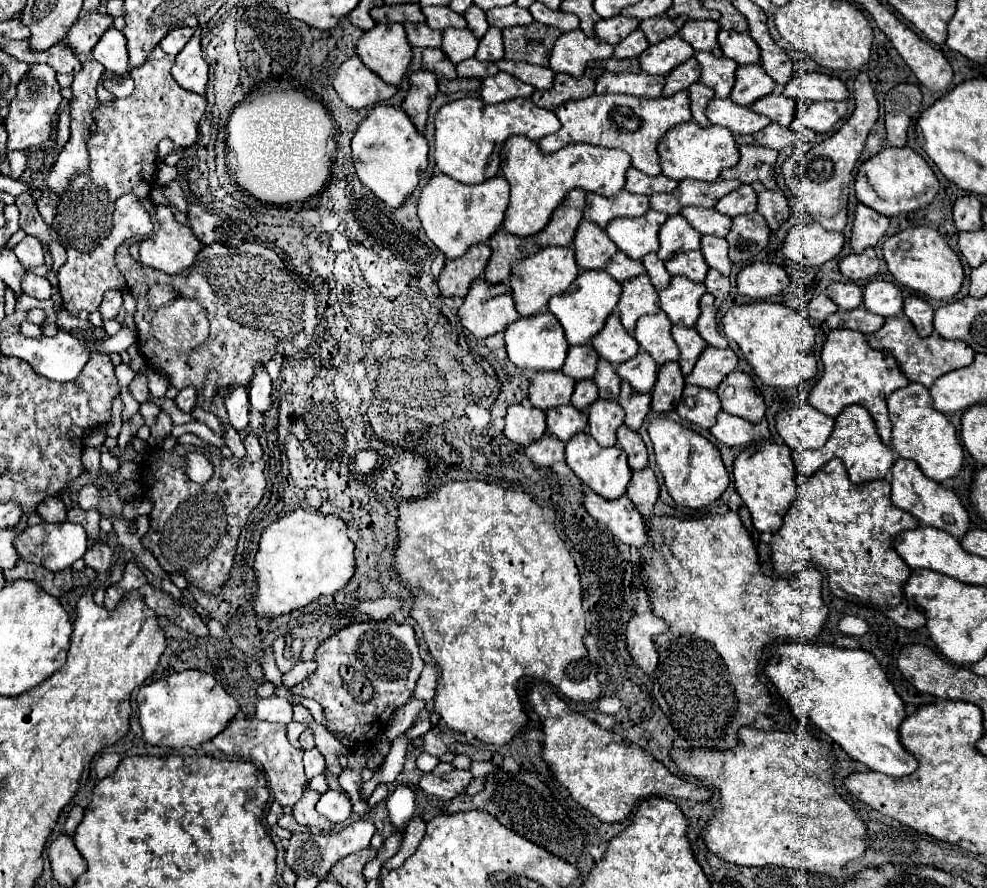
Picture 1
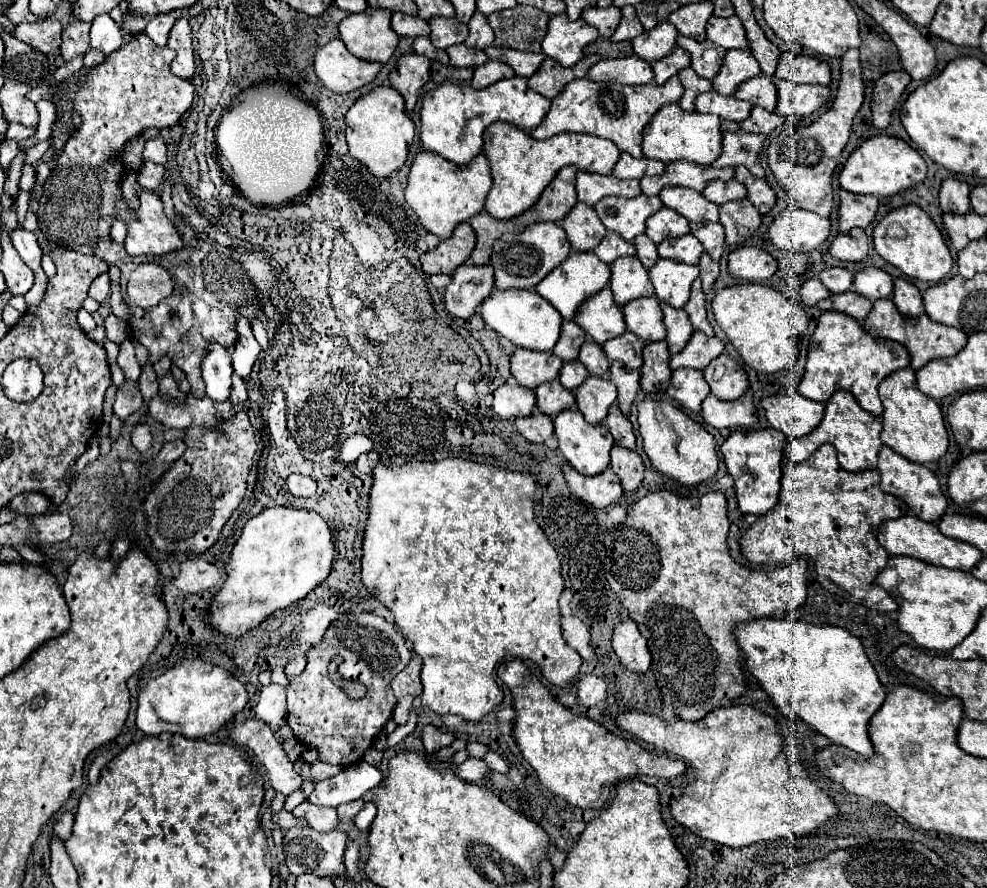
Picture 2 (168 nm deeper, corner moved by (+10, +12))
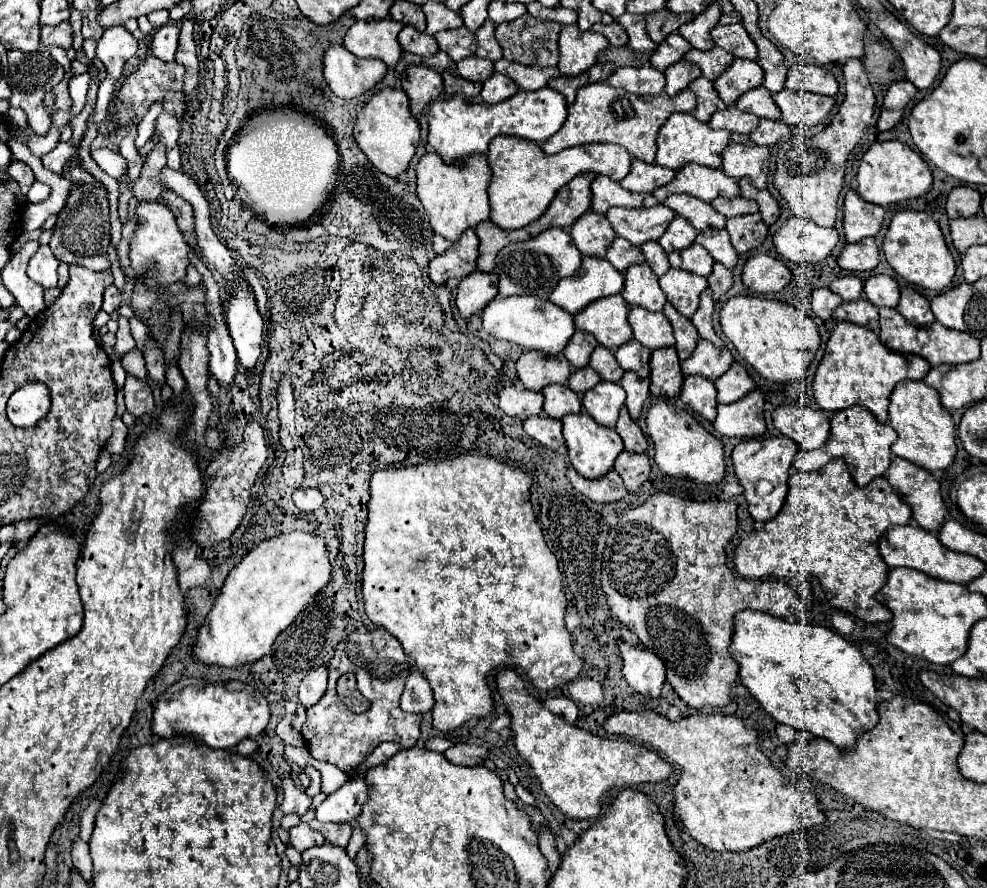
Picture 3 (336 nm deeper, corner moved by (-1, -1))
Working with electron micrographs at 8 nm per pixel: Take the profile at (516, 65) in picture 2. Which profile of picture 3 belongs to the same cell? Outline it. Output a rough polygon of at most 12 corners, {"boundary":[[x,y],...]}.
{"boundary":[[498,60],[496,72],[510,76],[522,90],[544,88],[558,68],[524,66]]}

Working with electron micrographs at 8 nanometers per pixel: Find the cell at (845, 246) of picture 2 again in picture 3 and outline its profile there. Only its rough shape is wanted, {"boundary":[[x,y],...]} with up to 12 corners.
{"boundary":[[874,238],[848,244],[838,256],[844,270],[878,266]]}

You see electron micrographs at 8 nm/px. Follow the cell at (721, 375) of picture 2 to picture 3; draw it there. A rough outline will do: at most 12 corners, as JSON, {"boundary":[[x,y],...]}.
{"boundary":[[738,362],[714,382],[720,404],[738,402],[756,388]]}

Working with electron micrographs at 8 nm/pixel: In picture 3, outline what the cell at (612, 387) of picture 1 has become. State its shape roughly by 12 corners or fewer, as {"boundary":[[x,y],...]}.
{"boundary":[[598,346],[590,358],[602,380],[620,382],[624,370],[612,350]]}

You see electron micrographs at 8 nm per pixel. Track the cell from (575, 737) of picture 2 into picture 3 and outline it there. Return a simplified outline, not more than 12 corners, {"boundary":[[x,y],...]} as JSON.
{"boundary":[[516,670],[496,684],[518,752],[568,818],[674,774],[636,742],[552,714]]}

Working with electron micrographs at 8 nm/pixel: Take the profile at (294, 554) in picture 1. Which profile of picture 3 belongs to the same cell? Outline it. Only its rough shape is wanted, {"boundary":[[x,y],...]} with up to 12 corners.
{"boundary":[[286,532],[230,570],[196,660],[270,654],[330,580],[322,536]]}

